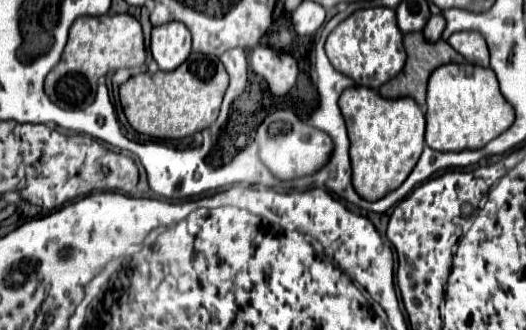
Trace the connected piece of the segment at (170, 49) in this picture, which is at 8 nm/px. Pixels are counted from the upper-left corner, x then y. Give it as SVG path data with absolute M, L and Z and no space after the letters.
M182 22L152 28L150 52L160 70L176 70L190 54L190 32Z

